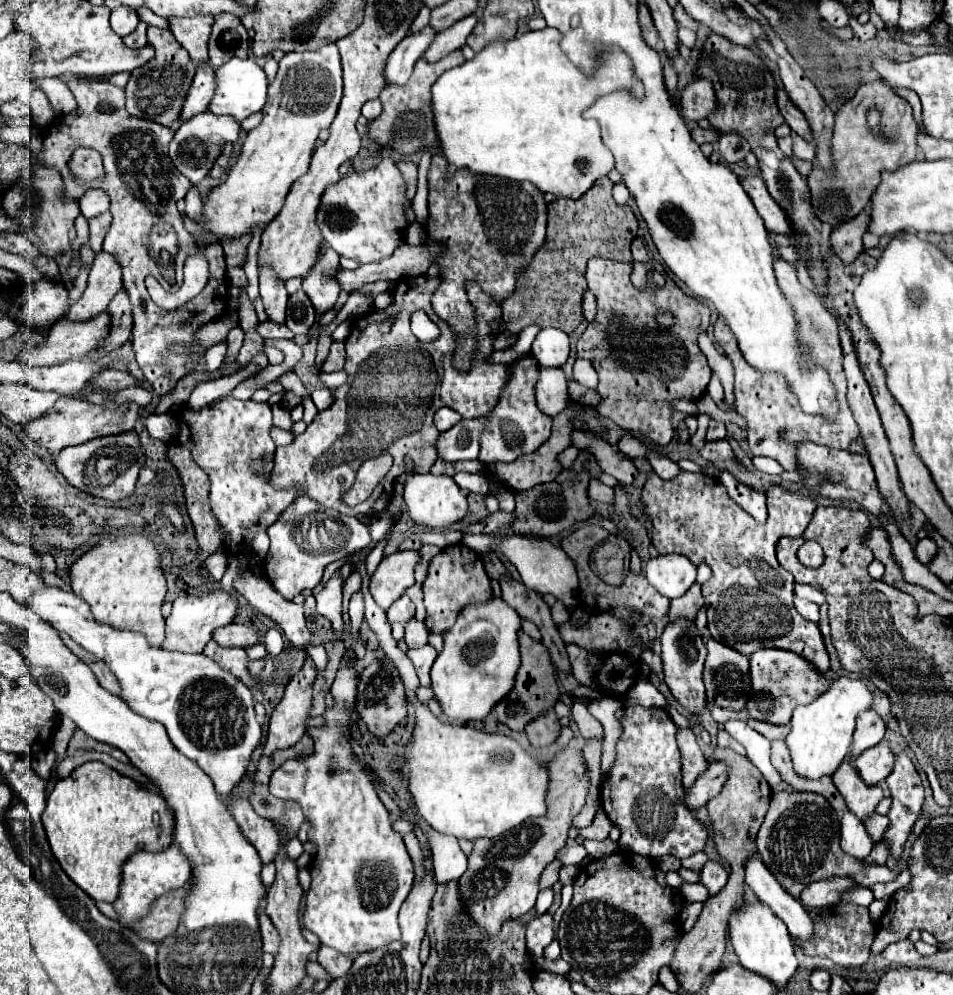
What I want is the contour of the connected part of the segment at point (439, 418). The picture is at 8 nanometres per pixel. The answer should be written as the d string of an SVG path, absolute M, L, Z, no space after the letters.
M439 408L439 410L435 412L435 426L437 426L439 432L447 432L447 430L453 428L459 420L461 420L461 416L459 416L455 410L451 410L451 408Z

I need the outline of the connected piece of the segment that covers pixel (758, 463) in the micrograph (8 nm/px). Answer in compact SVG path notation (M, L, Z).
M754 457L753 464L755 469L768 474L782 474L783 467L776 461L768 457Z

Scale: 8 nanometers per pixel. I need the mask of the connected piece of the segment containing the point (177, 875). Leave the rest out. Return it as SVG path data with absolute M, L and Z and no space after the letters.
M175 842L161 852L145 852L145 850L135 852L123 862L121 868L123 868L123 880L119 886L119 896L113 902L113 908L117 912L119 922L129 928L151 912L151 906L159 896L183 886L191 876L191 860L183 854L183 850Z

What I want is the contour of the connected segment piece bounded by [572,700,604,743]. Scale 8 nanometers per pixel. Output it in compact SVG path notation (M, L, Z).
M577 700L572 705L572 716L579 731L588 743L592 738L604 738L603 727L591 714L585 714L585 706Z

